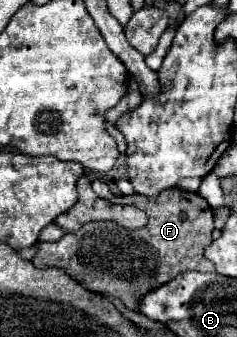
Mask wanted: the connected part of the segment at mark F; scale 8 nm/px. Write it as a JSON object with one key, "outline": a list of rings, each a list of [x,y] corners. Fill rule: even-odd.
{"outline":[[[102,179],[92,181],[94,191],[122,205],[134,205],[148,213],[150,221],[142,229],[124,229],[116,223],[86,223],[74,233],[66,233],[54,243],[40,243],[32,263],[34,267],[58,267],[72,279],[82,283],[94,293],[106,293],[124,301],[128,309],[136,311],[136,301],[148,291],[168,283],[182,271],[214,271],[214,265],[204,257],[204,249],[212,243],[214,219],[212,209],[198,193],[190,193],[178,187],[162,191],[158,197],[144,195],[114,195]]]}

